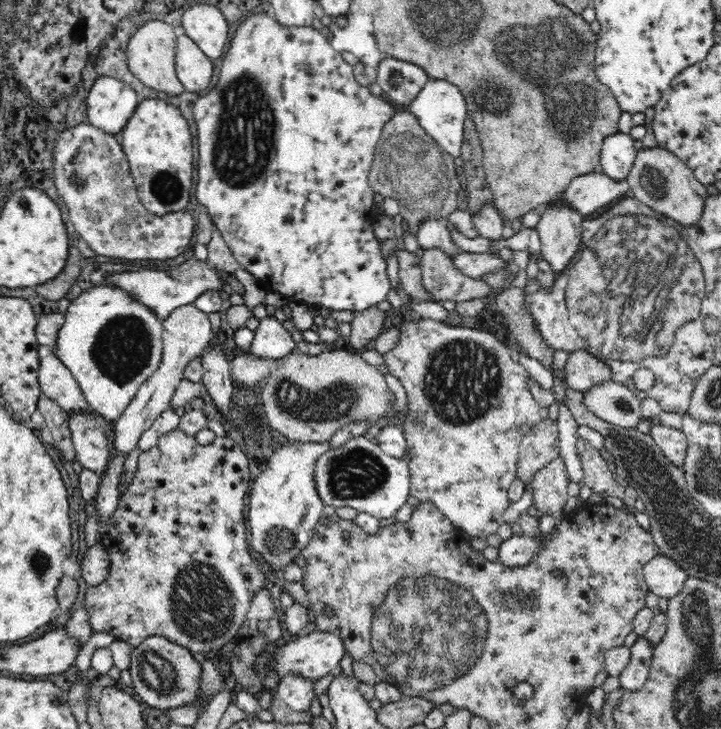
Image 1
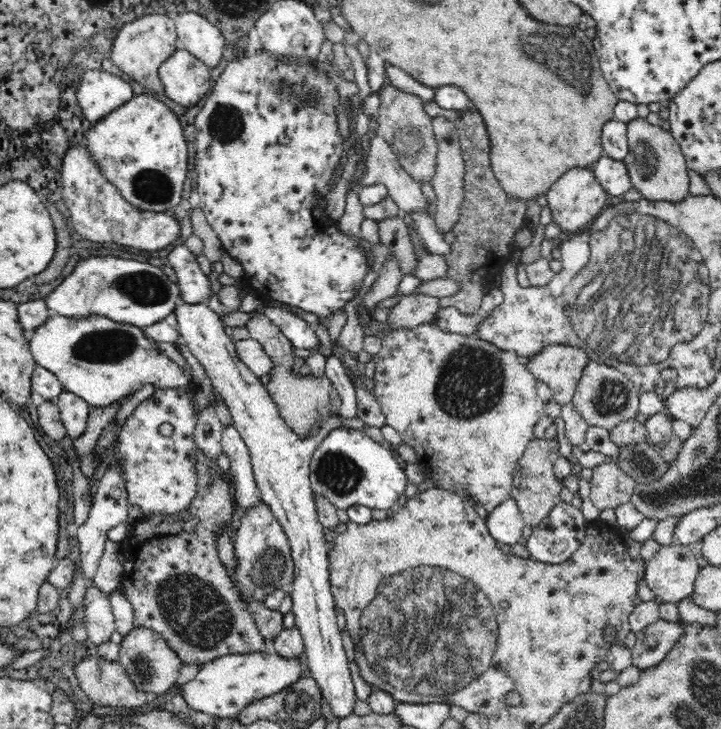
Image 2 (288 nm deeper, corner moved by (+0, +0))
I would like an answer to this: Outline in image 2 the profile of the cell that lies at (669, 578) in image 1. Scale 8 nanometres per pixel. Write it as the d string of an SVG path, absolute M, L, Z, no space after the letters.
M672 544L662 546L654 558L646 562L644 580L658 598L678 604L682 598L692 596L700 570L702 568L690 548Z

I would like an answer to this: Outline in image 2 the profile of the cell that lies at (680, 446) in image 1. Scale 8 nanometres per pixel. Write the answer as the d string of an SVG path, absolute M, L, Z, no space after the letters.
M668 412L654 414L646 420L646 444L652 448L660 448L668 464L672 464L682 452L684 442L680 442L680 438L674 434L672 416Z

